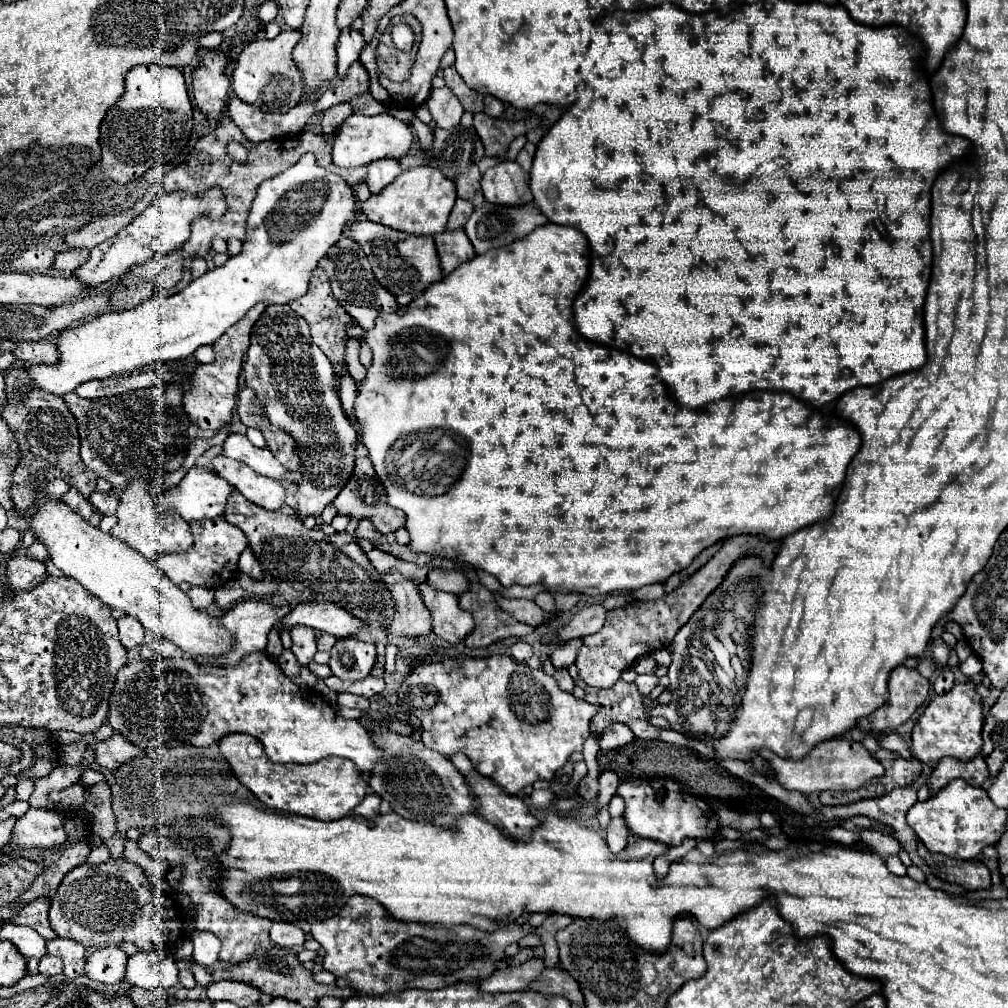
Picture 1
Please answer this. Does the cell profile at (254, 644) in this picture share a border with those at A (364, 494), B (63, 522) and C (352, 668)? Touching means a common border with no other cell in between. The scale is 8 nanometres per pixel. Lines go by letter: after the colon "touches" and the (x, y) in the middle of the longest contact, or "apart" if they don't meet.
A: apart
B: touches (231, 634)
C: apart

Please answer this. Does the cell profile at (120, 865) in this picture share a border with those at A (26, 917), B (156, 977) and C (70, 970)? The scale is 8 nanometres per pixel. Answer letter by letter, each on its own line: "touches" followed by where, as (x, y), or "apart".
A: touches (49, 921)
B: touches (154, 950)
C: touches (73, 940)

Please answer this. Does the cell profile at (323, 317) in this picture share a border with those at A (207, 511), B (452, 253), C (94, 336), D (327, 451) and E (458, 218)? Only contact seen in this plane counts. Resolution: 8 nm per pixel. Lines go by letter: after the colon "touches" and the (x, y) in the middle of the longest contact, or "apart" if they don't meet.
A: apart
B: apart
C: touches (307, 287)
D: touches (317, 346)
E: apart

